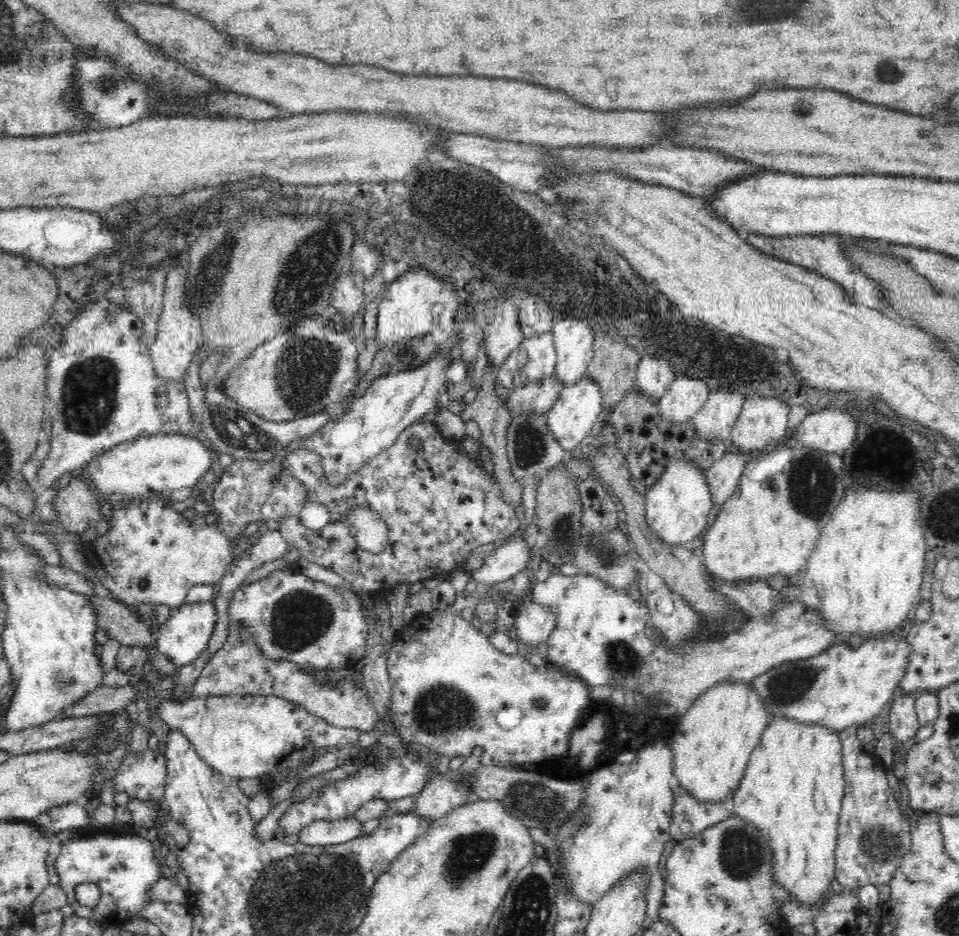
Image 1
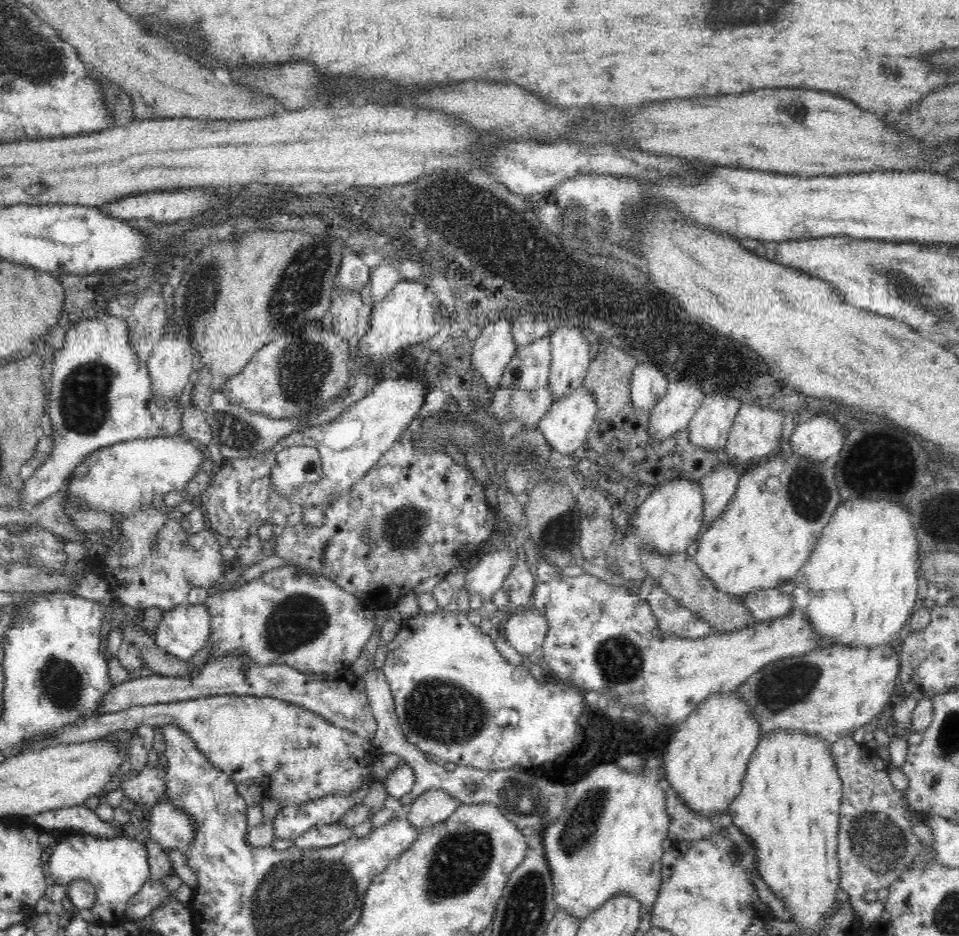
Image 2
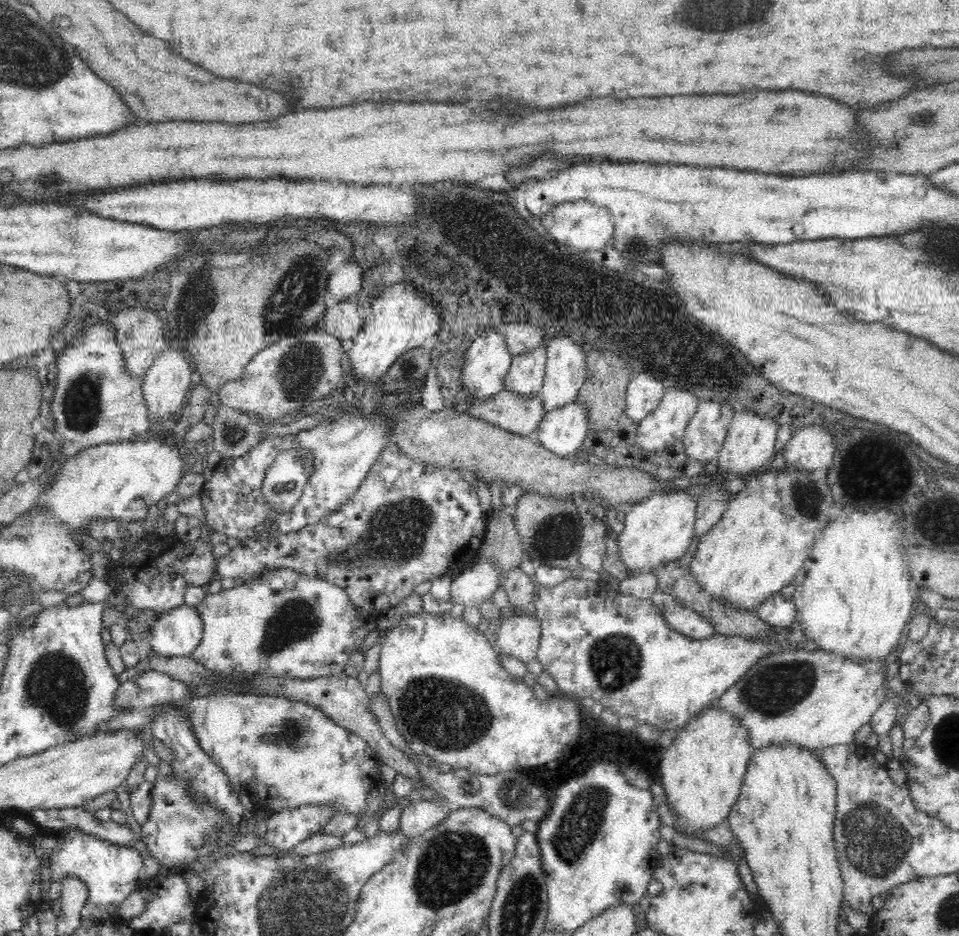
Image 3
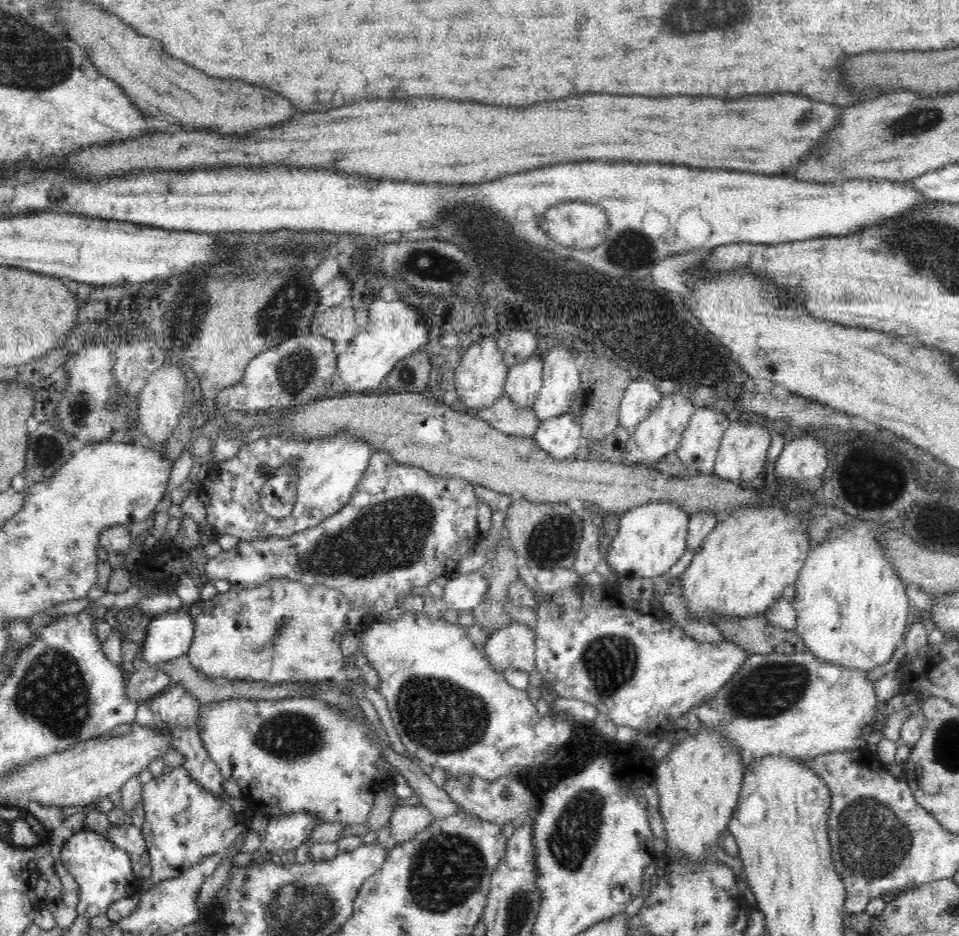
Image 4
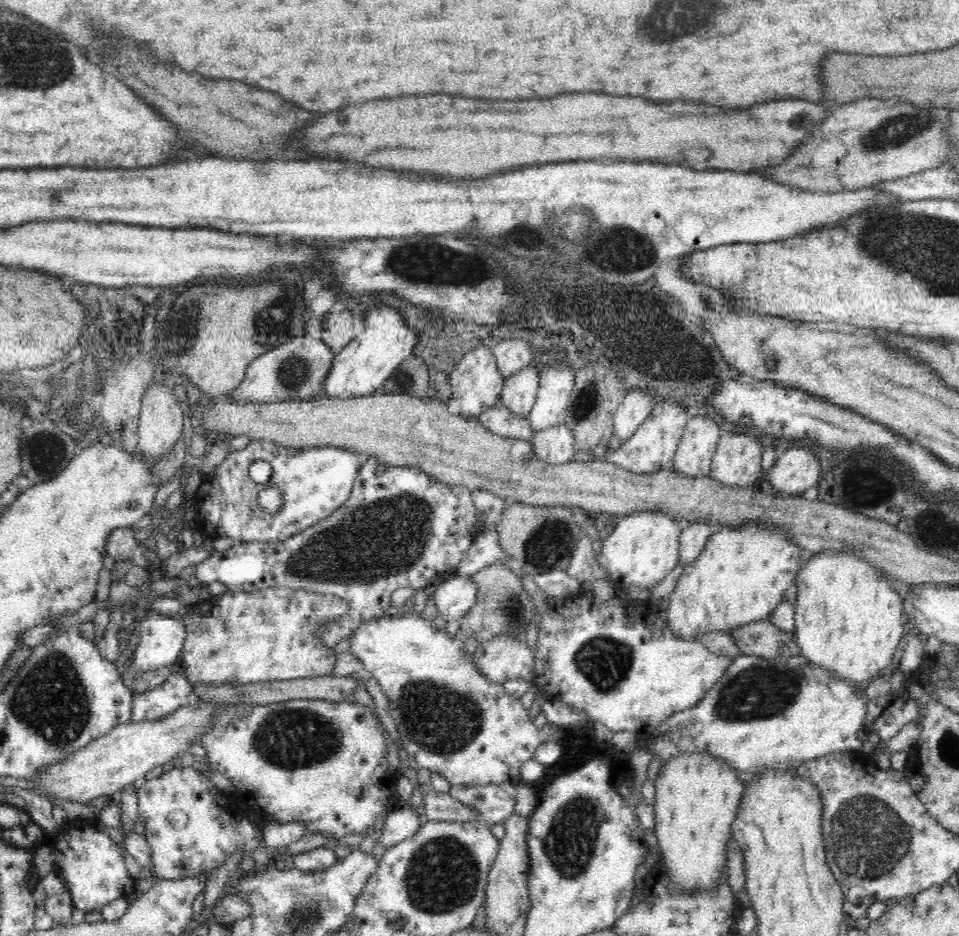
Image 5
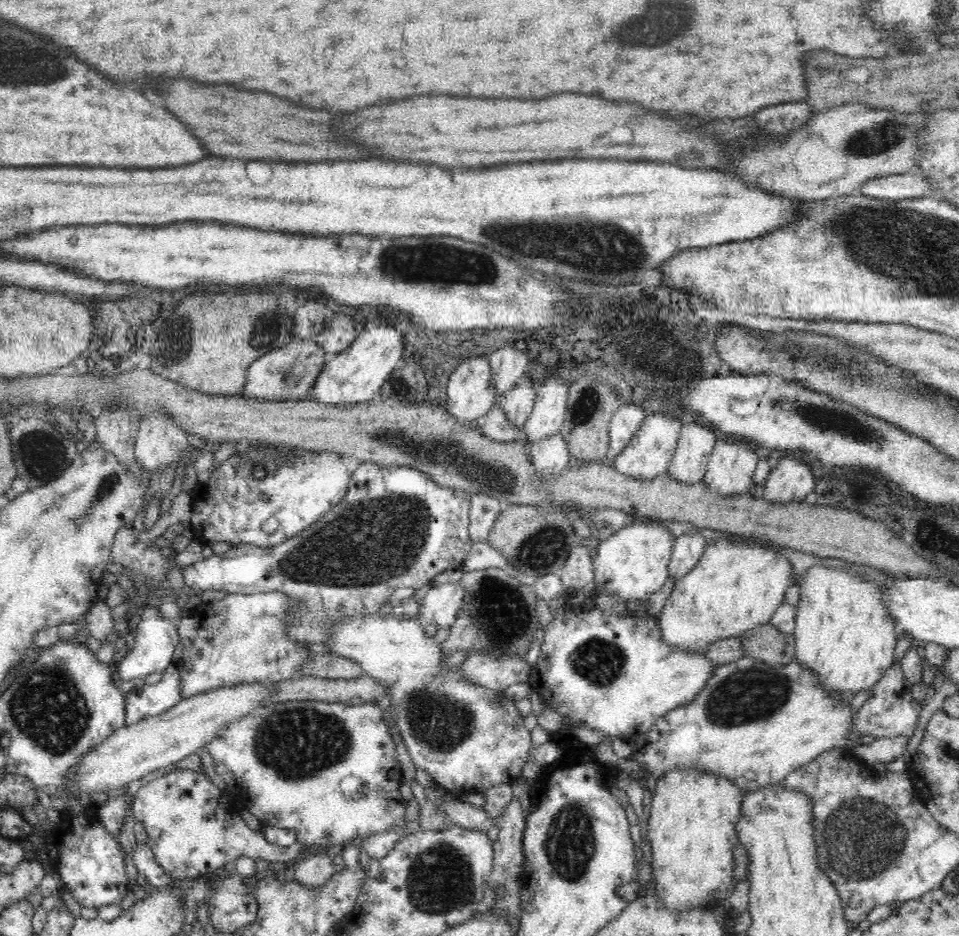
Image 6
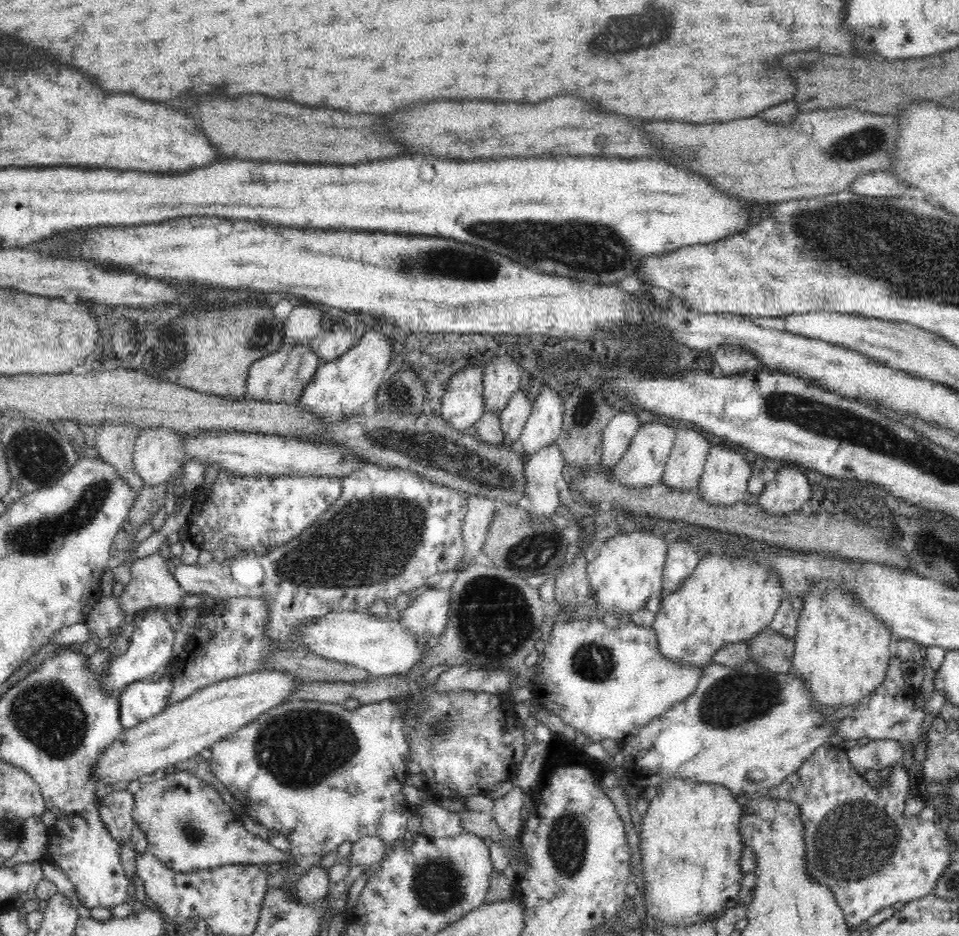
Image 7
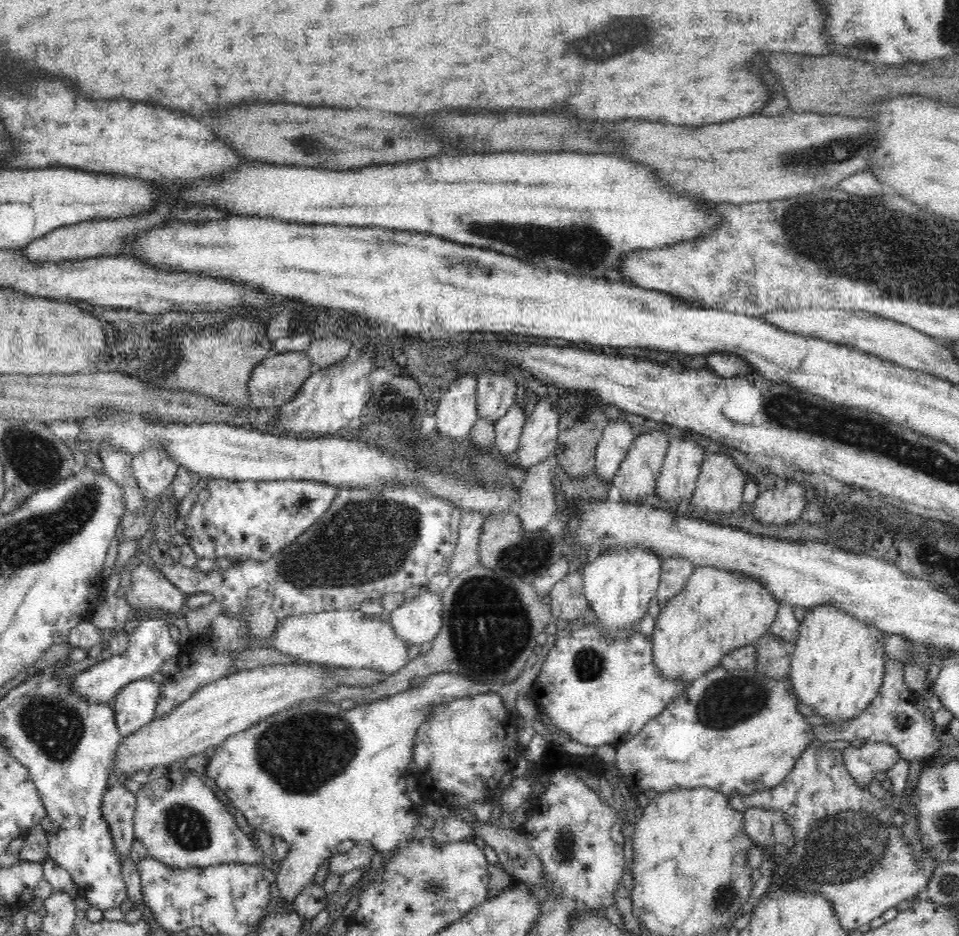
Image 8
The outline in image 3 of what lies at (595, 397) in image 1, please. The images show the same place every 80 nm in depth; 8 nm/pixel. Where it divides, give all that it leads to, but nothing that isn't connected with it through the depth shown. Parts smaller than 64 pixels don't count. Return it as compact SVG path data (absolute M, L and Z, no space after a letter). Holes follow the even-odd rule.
M578 398L565 405L547 412L535 435L540 444L558 457L573 458L583 450L590 427L590 410Z

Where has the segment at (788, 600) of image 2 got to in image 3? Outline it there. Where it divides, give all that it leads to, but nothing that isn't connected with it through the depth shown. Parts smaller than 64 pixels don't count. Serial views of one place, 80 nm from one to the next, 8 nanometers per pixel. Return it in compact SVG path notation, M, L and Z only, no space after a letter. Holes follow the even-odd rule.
M780 592L768 594L753 611L770 627L789 625L797 613L793 599L784 598Z

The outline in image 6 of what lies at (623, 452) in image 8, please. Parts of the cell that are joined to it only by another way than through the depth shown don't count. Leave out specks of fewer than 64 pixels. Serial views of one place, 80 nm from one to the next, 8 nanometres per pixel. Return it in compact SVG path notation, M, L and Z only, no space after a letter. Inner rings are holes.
M634 401L621 404L621 408L614 414L608 436L610 437L609 451L605 461L611 463L613 458L626 448L630 439L640 430L647 411L642 404L635 404Z

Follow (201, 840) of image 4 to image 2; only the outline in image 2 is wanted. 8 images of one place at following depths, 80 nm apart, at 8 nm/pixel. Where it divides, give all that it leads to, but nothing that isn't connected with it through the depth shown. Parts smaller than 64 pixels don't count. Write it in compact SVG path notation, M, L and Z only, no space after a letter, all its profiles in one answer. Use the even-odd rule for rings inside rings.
M166 796L153 806L147 817L145 829L150 840L158 843L166 854L172 850L183 852L192 842L194 823L184 813L178 813Z

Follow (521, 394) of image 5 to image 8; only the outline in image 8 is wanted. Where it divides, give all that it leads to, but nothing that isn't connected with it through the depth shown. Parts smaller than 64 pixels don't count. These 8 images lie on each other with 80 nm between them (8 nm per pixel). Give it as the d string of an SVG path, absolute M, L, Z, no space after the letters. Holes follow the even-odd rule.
M514 401L512 408L495 422L496 440L494 440L494 448L500 450L500 454L504 455L516 452L526 422L524 406L520 402Z

